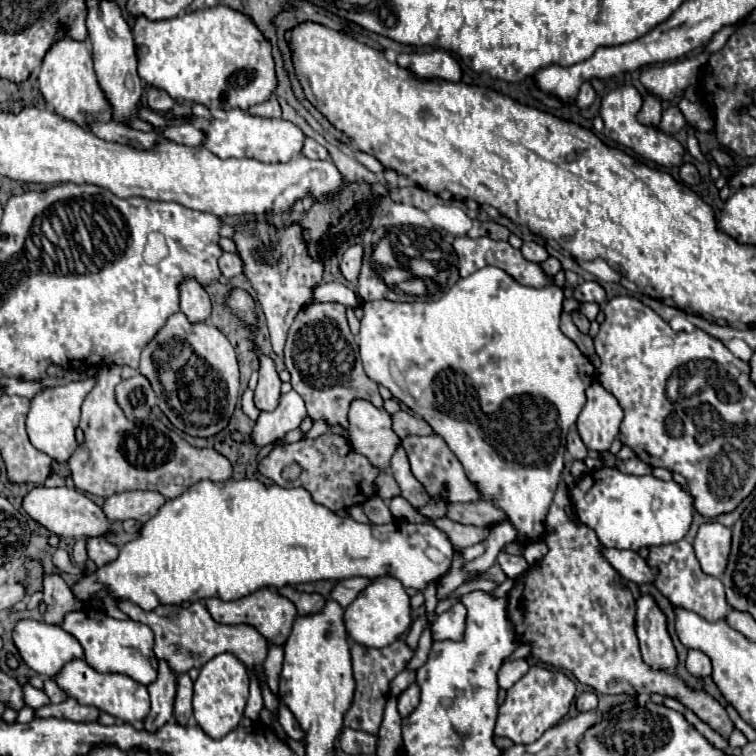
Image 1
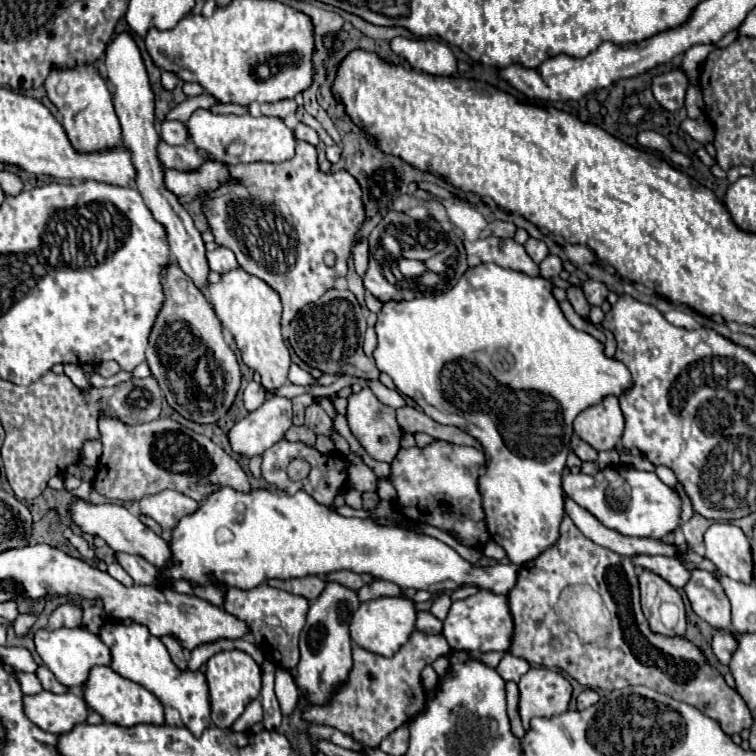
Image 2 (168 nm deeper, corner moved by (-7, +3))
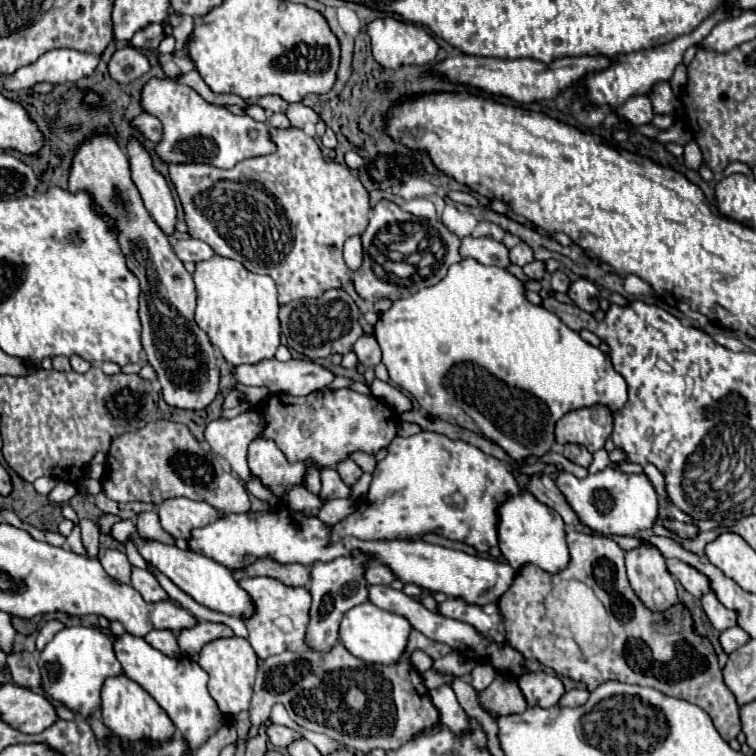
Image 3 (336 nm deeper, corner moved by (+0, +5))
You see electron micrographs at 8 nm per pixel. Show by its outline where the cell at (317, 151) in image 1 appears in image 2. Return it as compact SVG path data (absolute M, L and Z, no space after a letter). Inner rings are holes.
M298 123L298 125L296 125L292 131L294 131L296 139L308 141L308 143L312 143L312 145L318 145L318 143L320 143L320 137L318 137L318 133L316 133L312 127L304 125L304 123Z

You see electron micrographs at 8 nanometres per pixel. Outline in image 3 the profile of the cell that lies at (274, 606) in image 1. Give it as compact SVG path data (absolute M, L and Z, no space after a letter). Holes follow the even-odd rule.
M245 577L239 581L239 585L249 593L255 605L255 613L247 619L243 619L247 631L249 631L249 643L255 649L255 653L261 659L267 659L271 655L279 655L281 651L299 651L305 641L305 629L309 623L309 605L311 595L303 587L285 587L277 579L269 577ZM287 619L287 627L279 627L277 621Z

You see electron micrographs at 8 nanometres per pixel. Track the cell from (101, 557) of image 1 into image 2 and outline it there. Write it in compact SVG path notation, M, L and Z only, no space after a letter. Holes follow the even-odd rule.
M116 553L116 561L120 561L120 565L128 571L128 575L134 579L136 585L152 585L152 583L156 583L158 569L154 565L150 565L148 561L144 561L142 557Z

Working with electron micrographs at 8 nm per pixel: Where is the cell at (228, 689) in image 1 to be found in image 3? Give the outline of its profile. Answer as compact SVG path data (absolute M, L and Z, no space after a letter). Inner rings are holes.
M229 637L207 643L199 653L199 665L209 675L209 695L215 699L223 715L237 715L239 711L249 709L255 673L257 673L257 655L247 639Z

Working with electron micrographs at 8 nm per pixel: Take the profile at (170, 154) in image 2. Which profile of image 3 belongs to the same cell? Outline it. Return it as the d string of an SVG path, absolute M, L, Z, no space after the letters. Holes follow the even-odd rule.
M269 129L271 139L277 145L277 151L271 155L263 155L263 157L253 157L253 159L245 159L241 163L237 163L233 169L219 169L213 165L205 165L205 163L171 163L169 165L169 175L171 181L177 189L177 195L181 199L181 205L185 209L185 221L189 225L189 233L195 239L201 239L205 243L211 245L211 249L221 255L221 257L229 257L235 259L239 263L245 265L245 269L249 269L251 273L263 273L269 275L275 283L277 283L277 291L279 291L279 305L287 305L293 299L303 299L303 297L319 297L323 291L327 289L339 289L343 287L343 283L347 281L347 265L343 261L343 243L351 237L351 235L361 235L367 227L369 221L369 193L365 191L365 187L361 185L361 181L349 171L349 167L339 165L335 161L327 161L319 149L319 145L315 143L313 137L305 135L301 129Z

